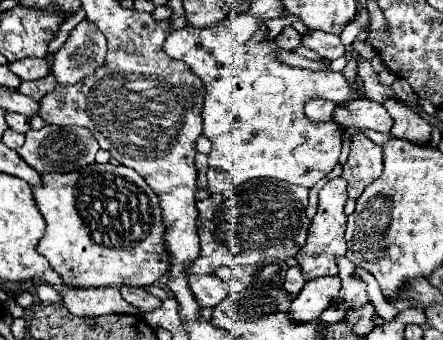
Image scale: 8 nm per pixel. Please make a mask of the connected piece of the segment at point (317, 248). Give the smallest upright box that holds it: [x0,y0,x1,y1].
[295,176,347,280]

